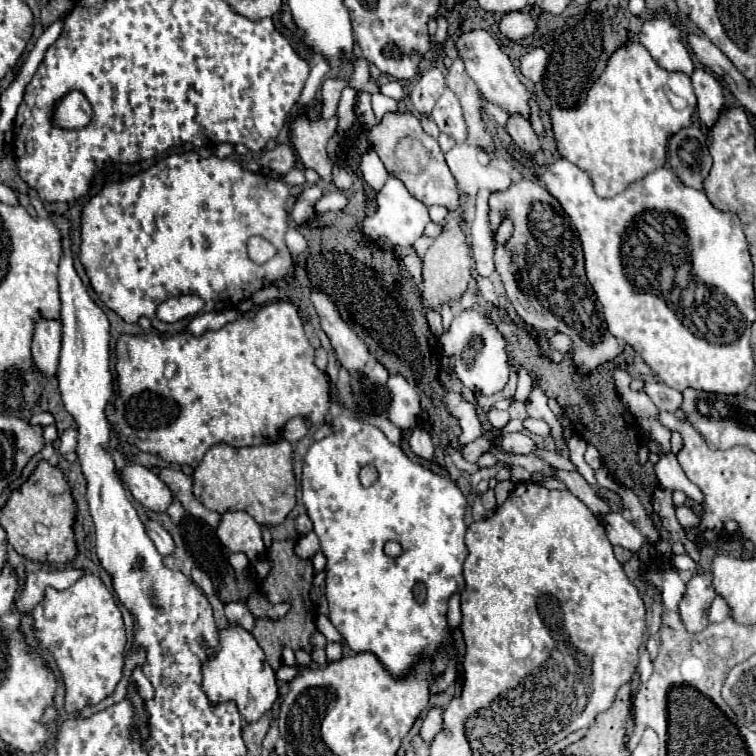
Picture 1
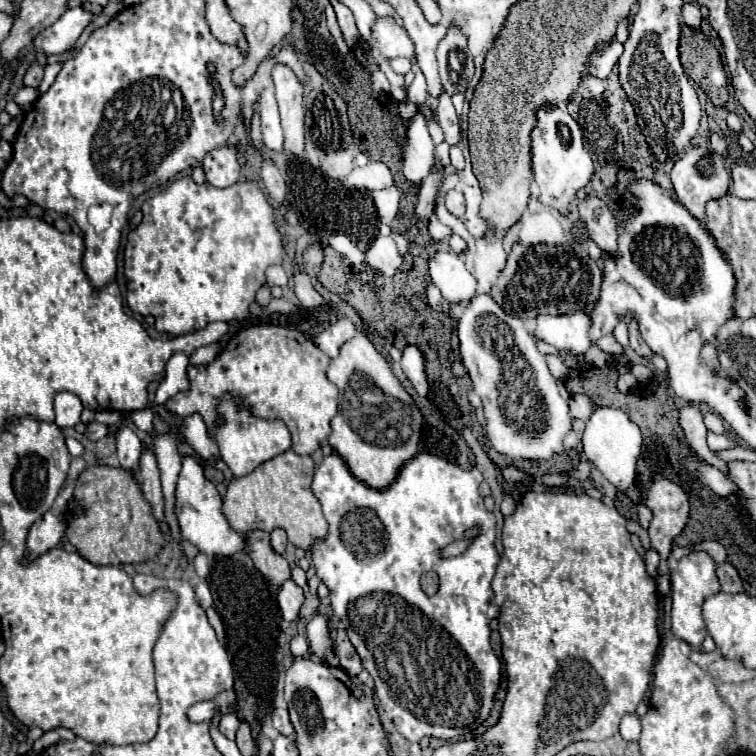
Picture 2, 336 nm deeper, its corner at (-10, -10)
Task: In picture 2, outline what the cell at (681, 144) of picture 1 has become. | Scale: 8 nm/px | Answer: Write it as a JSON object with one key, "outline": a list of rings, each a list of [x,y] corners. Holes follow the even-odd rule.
{"outline":[[[692,146],[686,148],[682,154],[678,154],[678,160],[672,166],[670,172],[670,180],[672,186],[676,190],[678,200],[688,208],[688,212],[692,216],[696,216],[700,222],[706,220],[706,212],[704,212],[704,204],[710,198],[720,198],[728,192],[730,186],[730,174],[726,170],[726,162],[724,156],[708,150],[708,148],[700,148],[700,146]]]}

